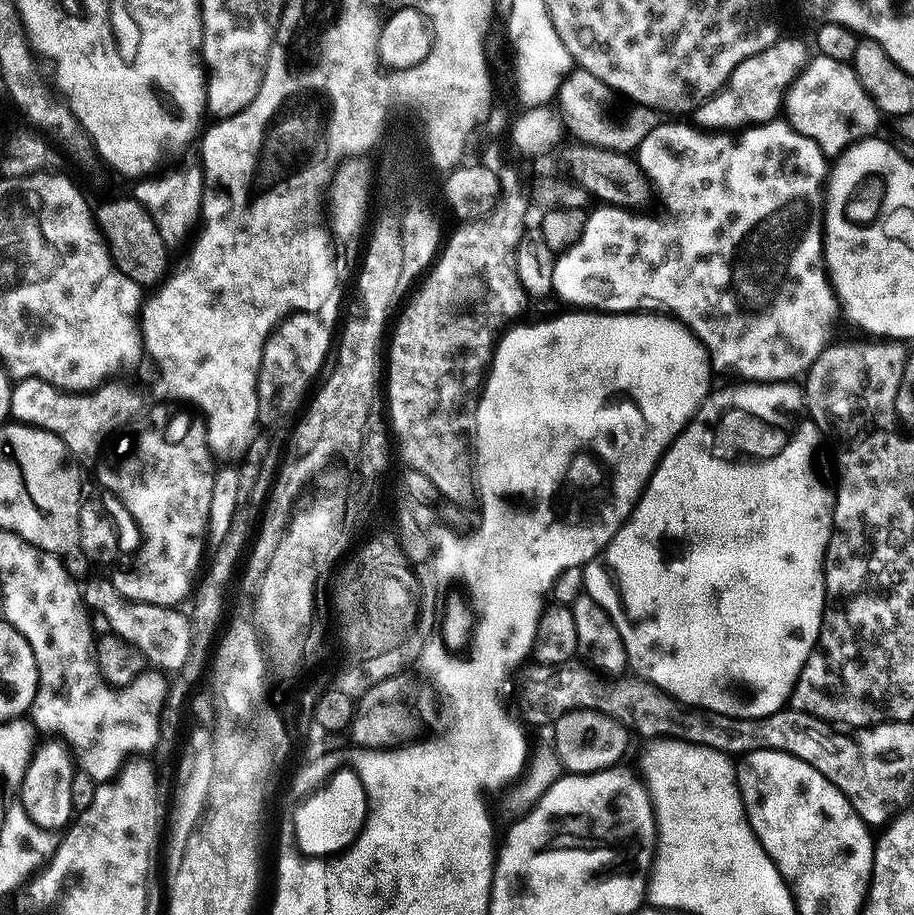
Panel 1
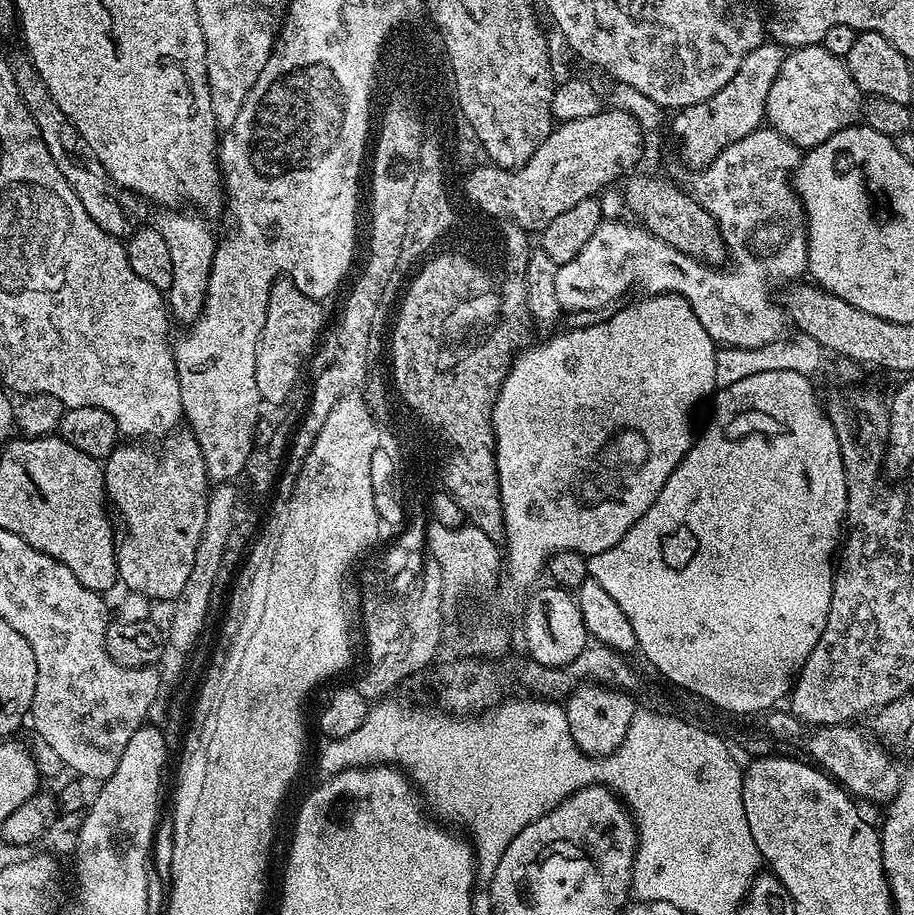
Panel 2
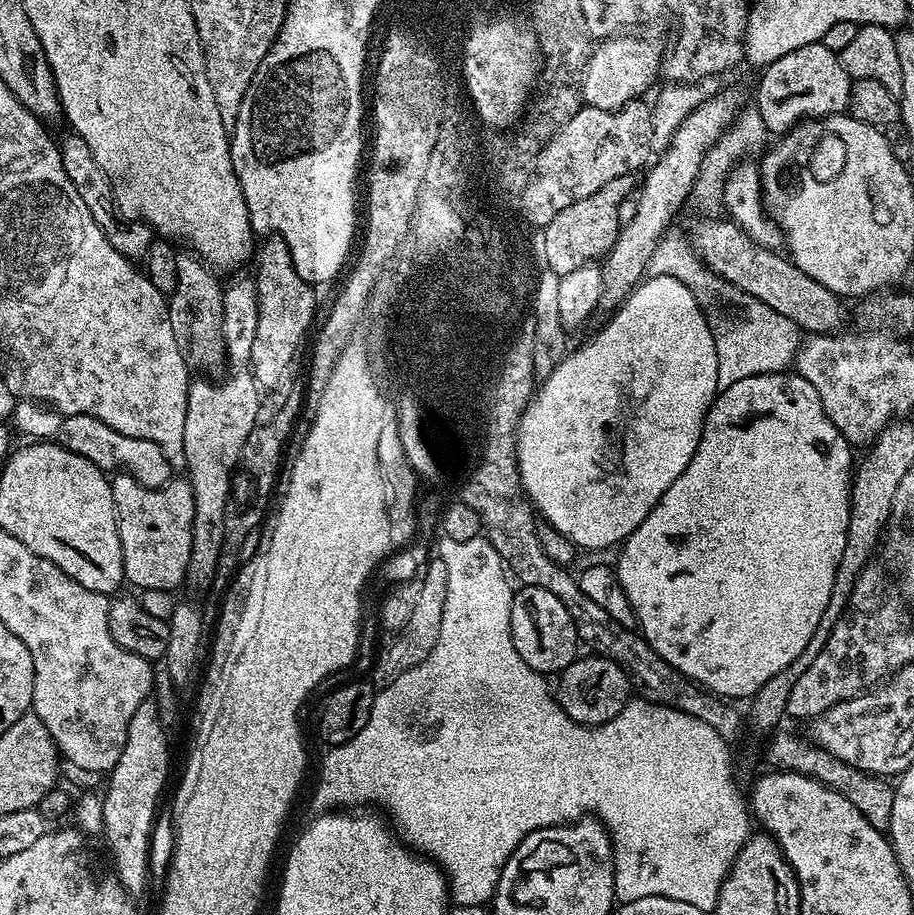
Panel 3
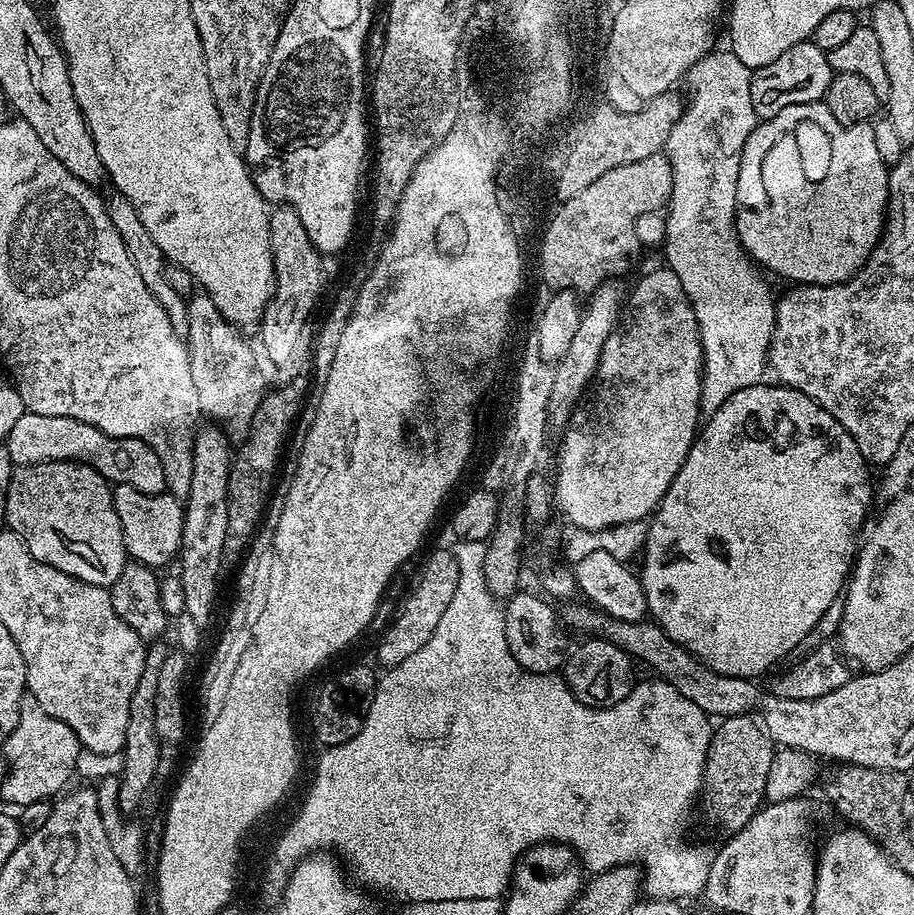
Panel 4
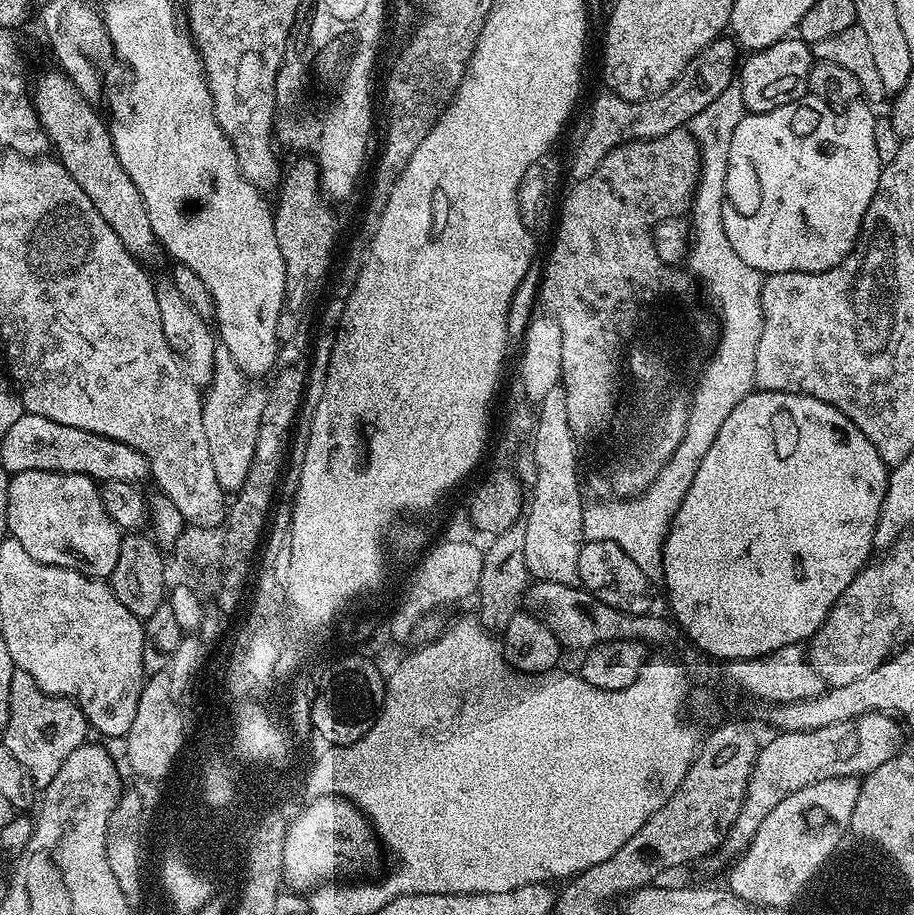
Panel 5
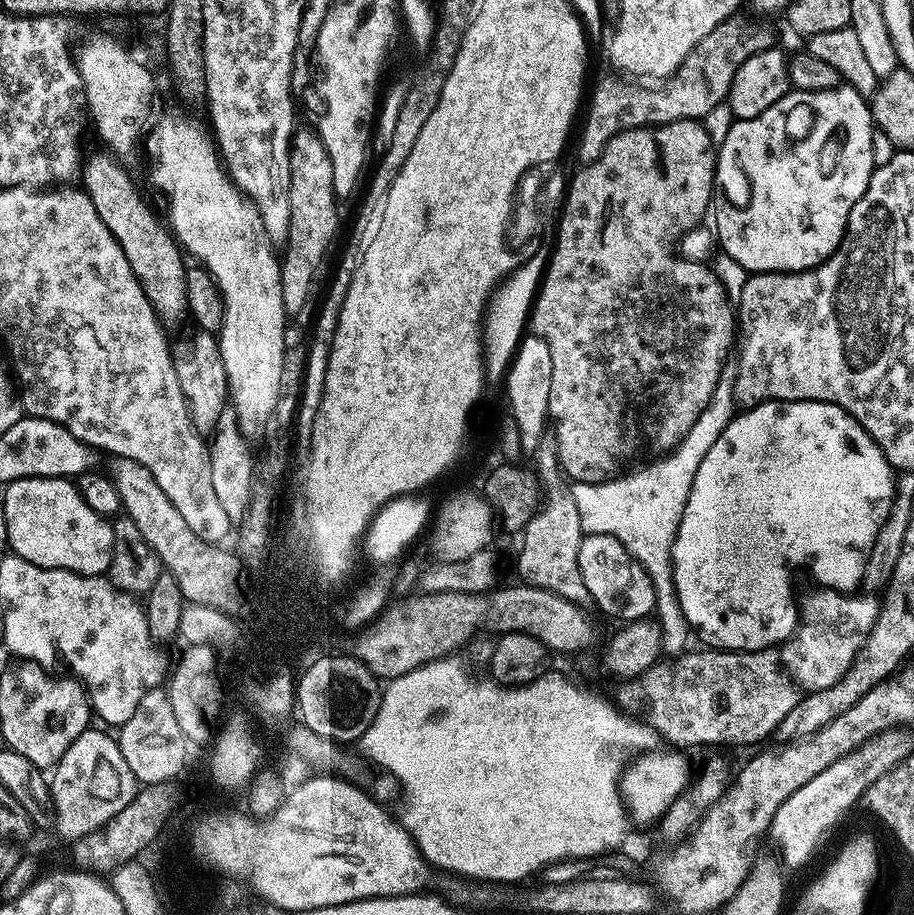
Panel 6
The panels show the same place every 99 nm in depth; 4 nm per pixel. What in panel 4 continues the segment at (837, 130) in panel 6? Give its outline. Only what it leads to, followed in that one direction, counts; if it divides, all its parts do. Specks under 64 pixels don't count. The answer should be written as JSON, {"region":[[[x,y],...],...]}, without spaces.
{"region":[[[827,103],[795,104],[786,106],[786,110],[778,110],[778,114],[761,119],[756,128],[746,138],[744,148],[740,151],[740,169],[738,170],[738,186],[736,187],[736,234],[740,247],[761,269],[769,268],[780,276],[792,280],[796,284],[841,284],[850,279],[863,266],[873,249],[882,239],[886,223],[888,206],[888,174],[889,165],[879,157],[877,143],[874,142],[874,128],[871,123],[843,124],[830,114]]]}

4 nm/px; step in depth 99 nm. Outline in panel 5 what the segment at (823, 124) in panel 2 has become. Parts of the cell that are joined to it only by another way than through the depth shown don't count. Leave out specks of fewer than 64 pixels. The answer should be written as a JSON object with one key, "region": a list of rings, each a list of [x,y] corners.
{"region":[[[785,38],[774,42],[768,48],[753,51],[748,61],[738,68],[738,85],[742,94],[742,102],[749,113],[769,112],[778,106],[794,104],[808,92],[808,75],[814,63],[812,49],[799,38]]]}

